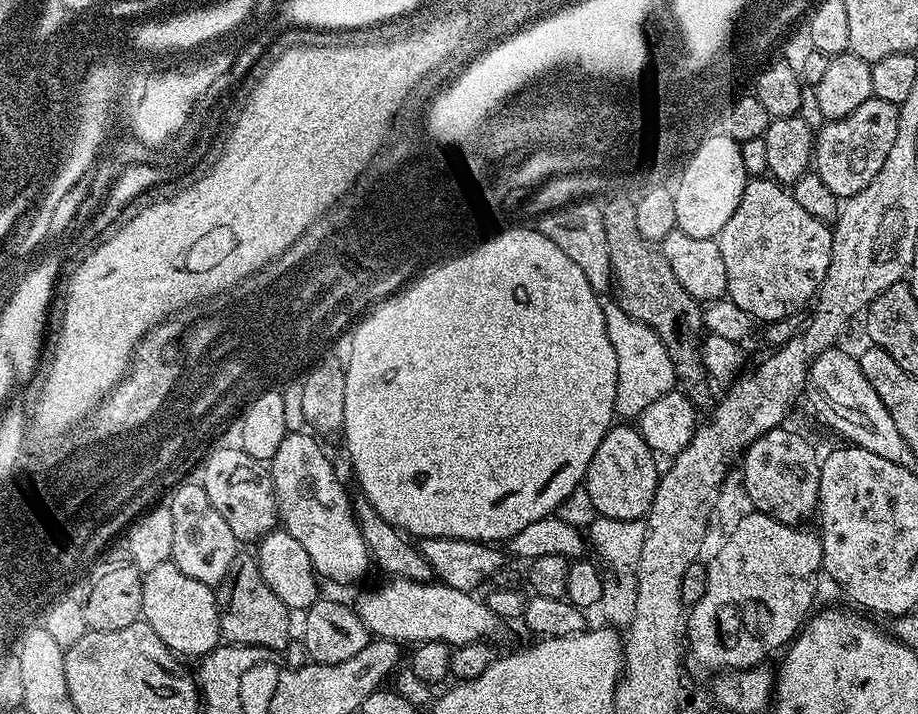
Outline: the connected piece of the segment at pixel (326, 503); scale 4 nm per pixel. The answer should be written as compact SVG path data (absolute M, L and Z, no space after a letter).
M289 431L282 438L282 446L270 461L270 492L276 495L276 508L280 511L283 531L288 532L310 554L310 562L317 577L333 580L336 584L352 584L360 580L370 568L368 547L356 524L352 500L336 477L336 468L311 431Z

